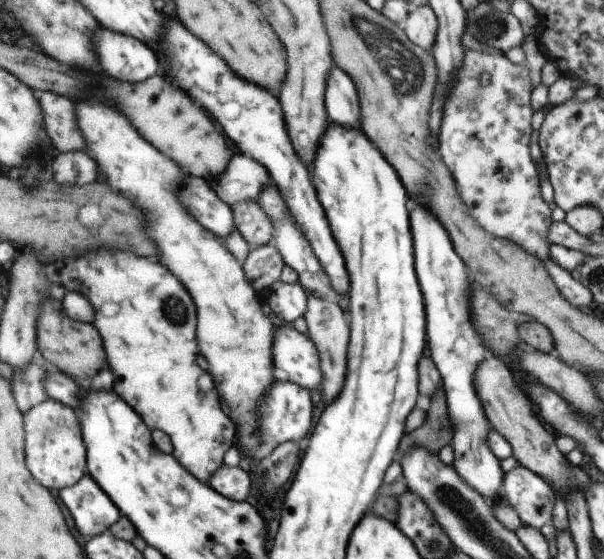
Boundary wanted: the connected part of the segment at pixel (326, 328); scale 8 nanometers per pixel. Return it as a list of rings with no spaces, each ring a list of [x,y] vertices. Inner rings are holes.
[[[307,295],[307,306],[303,315],[306,323],[305,332],[308,338],[315,344],[319,354],[319,365],[322,368],[322,384],[320,385],[320,405],[326,401],[334,399],[342,387],[342,381],[347,377],[348,349],[350,347],[350,333],[348,320],[335,300],[324,301],[314,295]]]

